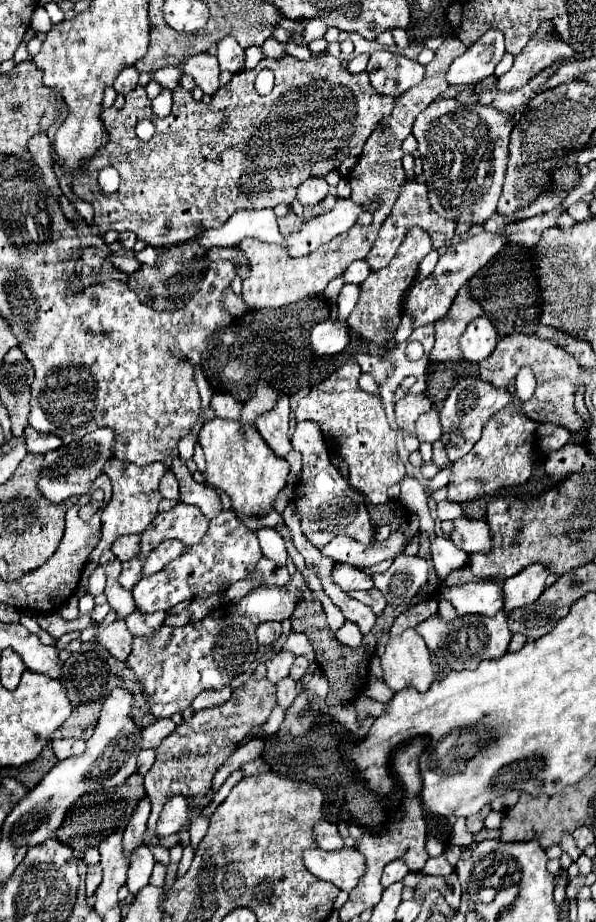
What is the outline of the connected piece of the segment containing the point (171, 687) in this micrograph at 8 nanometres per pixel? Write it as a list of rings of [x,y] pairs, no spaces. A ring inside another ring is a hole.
[[[295,571],[285,587],[257,587],[239,603],[225,603],[197,623],[187,623],[183,627],[163,625],[151,637],[133,637],[133,651],[125,663],[143,685],[151,713],[155,717],[181,713],[201,691],[221,689],[237,675],[245,673],[259,647],[255,637],[257,625],[263,621],[289,619],[305,589],[307,581],[303,573]]]

